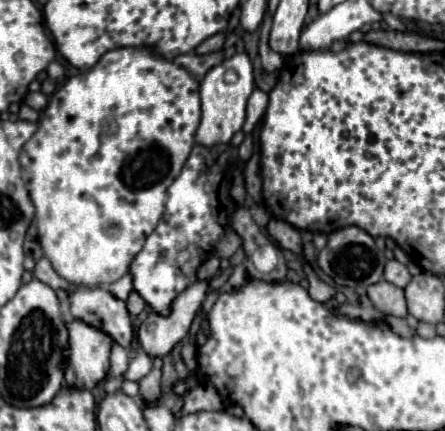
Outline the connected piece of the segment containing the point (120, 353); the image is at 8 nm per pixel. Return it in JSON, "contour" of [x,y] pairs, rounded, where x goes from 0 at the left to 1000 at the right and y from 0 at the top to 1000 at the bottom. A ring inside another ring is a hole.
{"contour":[[[252,798],[252,821],[247,821],[247,868],[252,872],[274,872],[288,854],[288,812],[270,798]]]}

